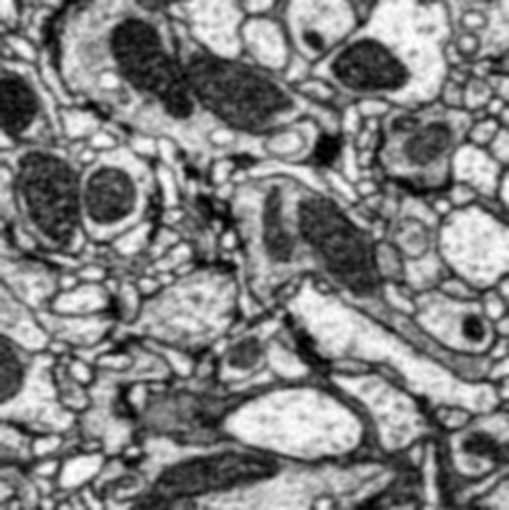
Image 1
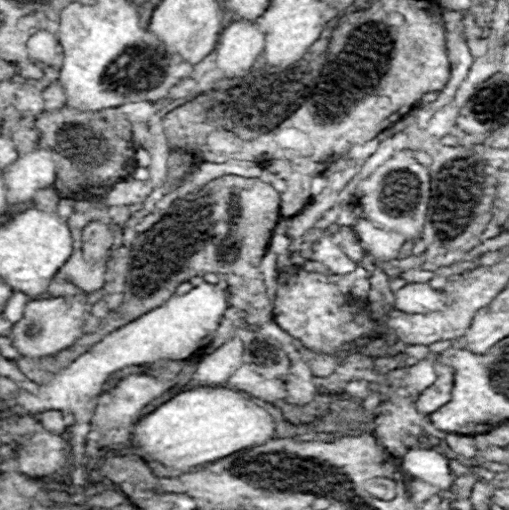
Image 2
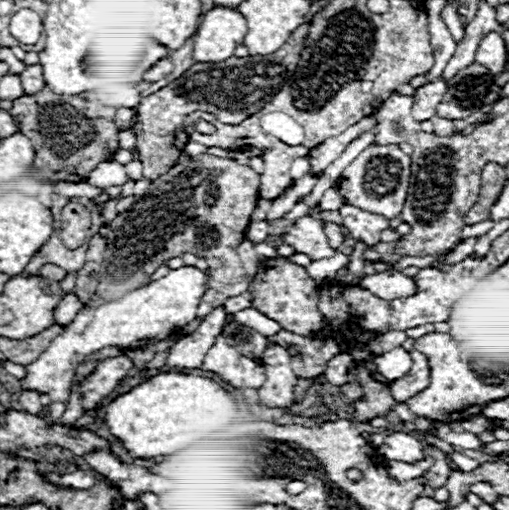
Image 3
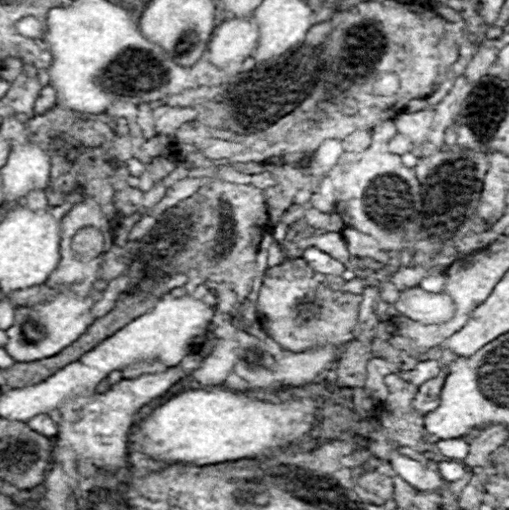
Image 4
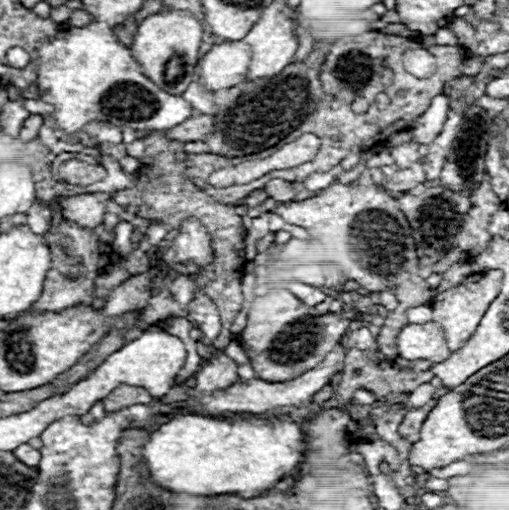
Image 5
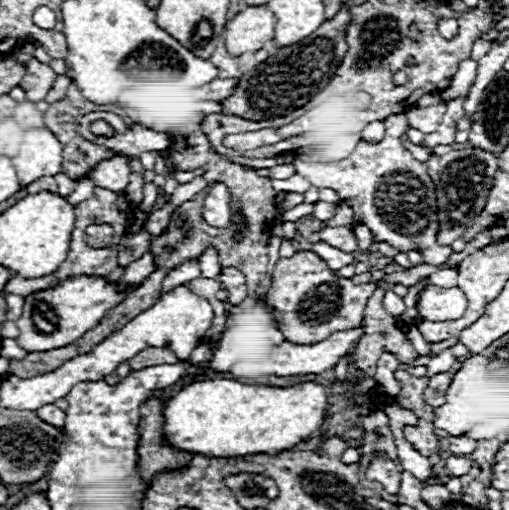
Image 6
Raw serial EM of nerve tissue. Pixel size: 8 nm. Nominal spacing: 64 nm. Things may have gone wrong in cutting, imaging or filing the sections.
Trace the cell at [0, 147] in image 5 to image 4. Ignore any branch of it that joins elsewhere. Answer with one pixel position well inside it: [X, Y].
[17, 134]

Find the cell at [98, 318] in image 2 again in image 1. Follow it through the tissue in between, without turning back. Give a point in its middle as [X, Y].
[389, 290]

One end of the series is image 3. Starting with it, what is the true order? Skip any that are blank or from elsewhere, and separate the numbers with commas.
3, 2, 1, 4, 6, 5

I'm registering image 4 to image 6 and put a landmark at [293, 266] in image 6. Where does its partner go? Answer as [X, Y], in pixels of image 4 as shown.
[283, 272]

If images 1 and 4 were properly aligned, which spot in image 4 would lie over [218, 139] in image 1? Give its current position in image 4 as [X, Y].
[278, 145]

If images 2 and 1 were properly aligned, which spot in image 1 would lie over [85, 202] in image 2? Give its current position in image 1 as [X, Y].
[423, 202]

